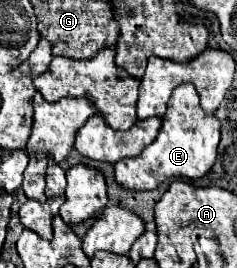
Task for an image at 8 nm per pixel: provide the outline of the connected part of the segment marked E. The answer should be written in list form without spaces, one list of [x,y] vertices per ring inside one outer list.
[[[190,83],[180,85],[174,89],[168,101],[168,111],[162,117],[162,129],[158,137],[138,157],[120,159],[114,165],[116,181],[134,191],[148,191],[156,189],[168,177],[188,177],[188,179],[204,177],[216,161],[218,141],[220,141],[220,121],[216,119],[216,115],[206,113],[200,107],[200,97]]]

